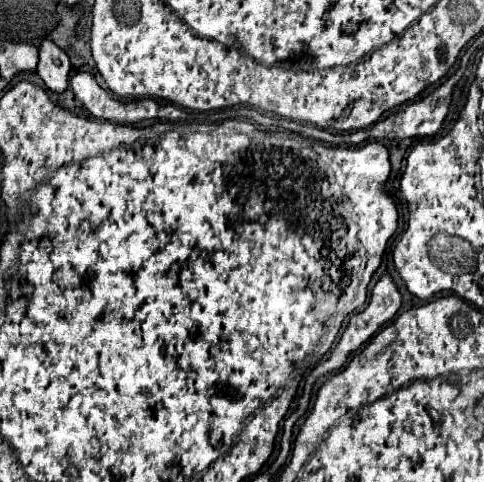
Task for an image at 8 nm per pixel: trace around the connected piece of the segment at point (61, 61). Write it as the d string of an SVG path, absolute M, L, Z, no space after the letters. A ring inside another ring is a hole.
M42 38L38 44L40 60L36 72L44 80L46 88L52 92L64 92L70 76L70 60L62 48L58 48L50 38Z

